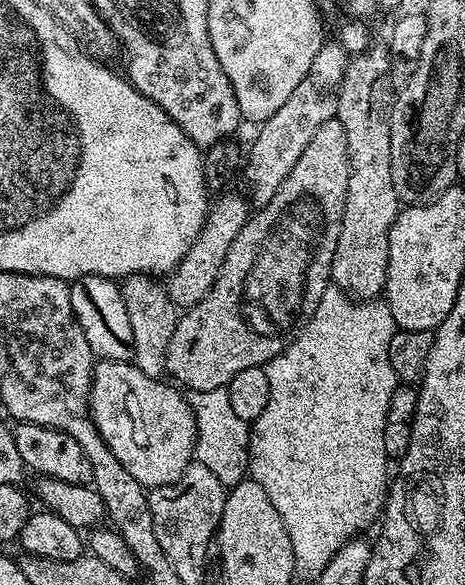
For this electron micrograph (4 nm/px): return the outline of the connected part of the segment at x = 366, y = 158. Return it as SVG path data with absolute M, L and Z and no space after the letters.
M369 47L365 53L355 54L349 60L340 84L338 111L335 116L335 120L346 127L348 186L342 211L342 231L338 235L338 247L334 251L331 284L357 299L376 299L384 292L390 255L390 227L402 208L402 202L394 191L394 175L390 171L390 119L394 93L393 90L388 90L388 81L390 82L392 62L387 48L376 48Z

